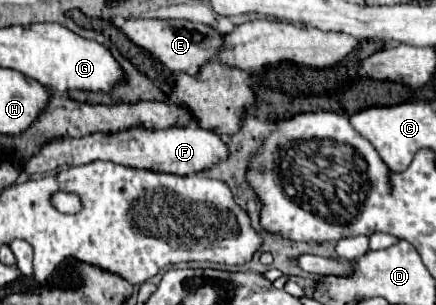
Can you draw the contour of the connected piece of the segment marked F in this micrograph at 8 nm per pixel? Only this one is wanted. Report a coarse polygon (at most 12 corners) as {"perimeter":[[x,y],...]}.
{"perimeter":[[199,125],[45,143],[25,173],[97,159],[193,175],[229,159]]}

